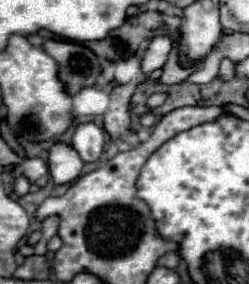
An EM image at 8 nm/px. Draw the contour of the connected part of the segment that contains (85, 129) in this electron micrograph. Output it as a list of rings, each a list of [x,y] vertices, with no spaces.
[[[94,122],[76,126],[76,132],[72,136],[72,148],[84,162],[96,162],[104,152],[104,144],[106,144],[104,130]]]

